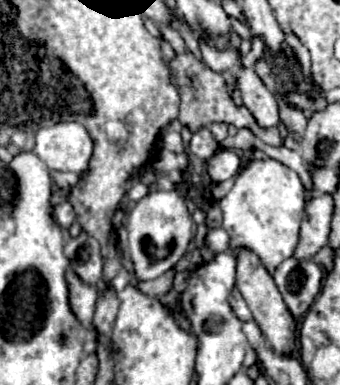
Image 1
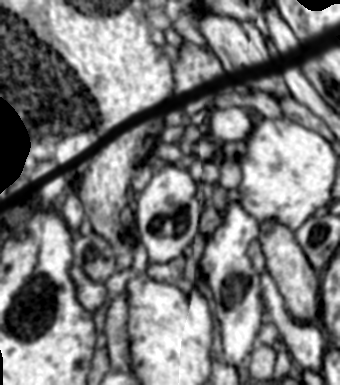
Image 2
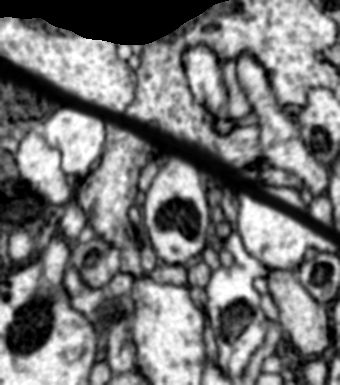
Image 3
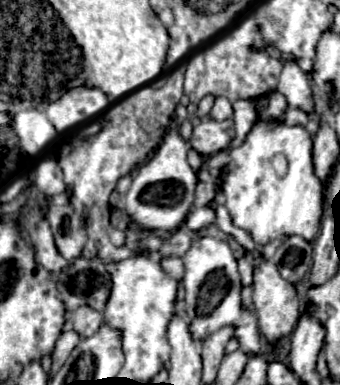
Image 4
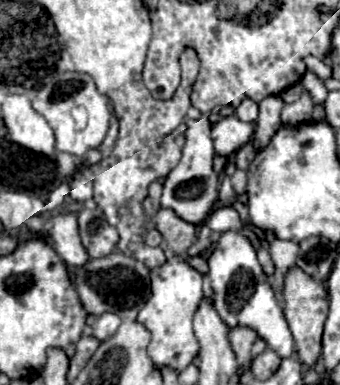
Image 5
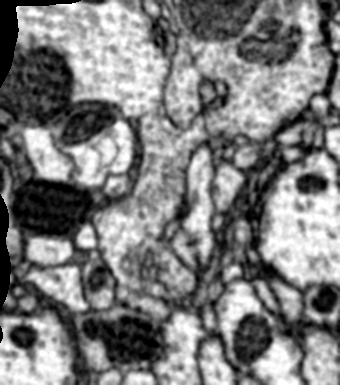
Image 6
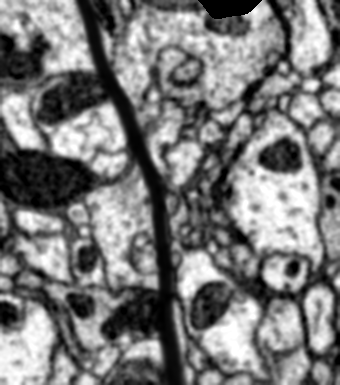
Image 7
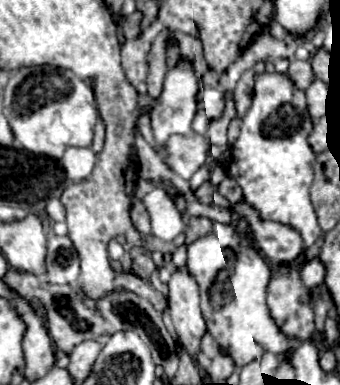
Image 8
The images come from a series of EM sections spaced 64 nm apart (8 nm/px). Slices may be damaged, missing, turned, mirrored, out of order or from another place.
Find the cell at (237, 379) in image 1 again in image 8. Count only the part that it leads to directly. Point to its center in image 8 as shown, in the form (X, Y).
(253, 376)

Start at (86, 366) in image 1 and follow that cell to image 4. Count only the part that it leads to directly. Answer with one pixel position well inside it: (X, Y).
(64, 347)

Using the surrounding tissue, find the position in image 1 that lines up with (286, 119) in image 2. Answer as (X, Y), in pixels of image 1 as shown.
(269, 158)

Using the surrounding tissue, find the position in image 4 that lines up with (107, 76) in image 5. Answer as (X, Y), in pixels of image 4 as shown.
(118, 83)

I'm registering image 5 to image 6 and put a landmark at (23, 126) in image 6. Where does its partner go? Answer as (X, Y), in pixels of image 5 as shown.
(1, 85)

